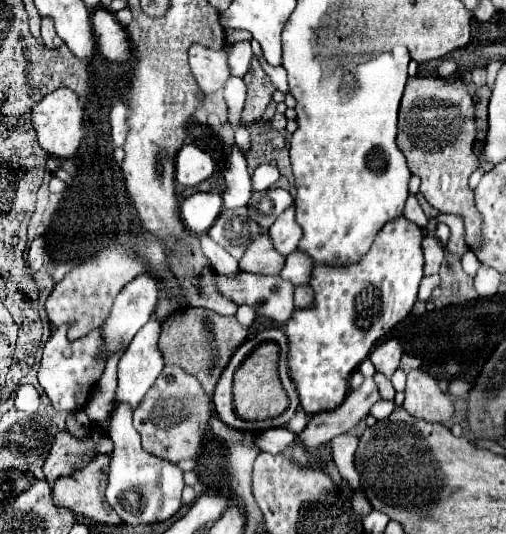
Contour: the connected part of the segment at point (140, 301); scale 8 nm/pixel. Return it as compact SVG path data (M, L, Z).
M139 275L129 281L117 295L111 315L101 327L105 335L105 351L109 357L135 337L135 333L149 321L157 301L157 281L151 275Z

